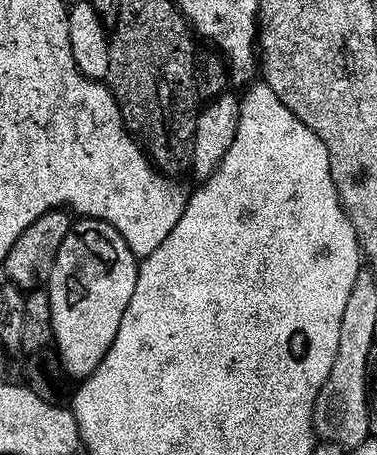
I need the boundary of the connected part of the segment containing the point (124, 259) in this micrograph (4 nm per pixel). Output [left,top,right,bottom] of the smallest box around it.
[49,219,139,381]

